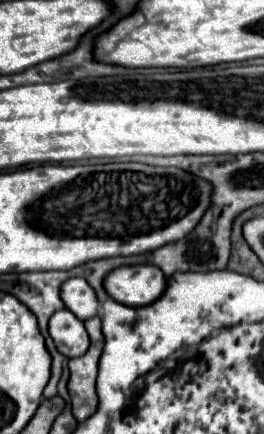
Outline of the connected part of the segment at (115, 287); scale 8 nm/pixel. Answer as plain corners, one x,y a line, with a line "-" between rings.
136,264
114,268
104,278
106,294
126,306
146,306
160,298
166,278
154,264

